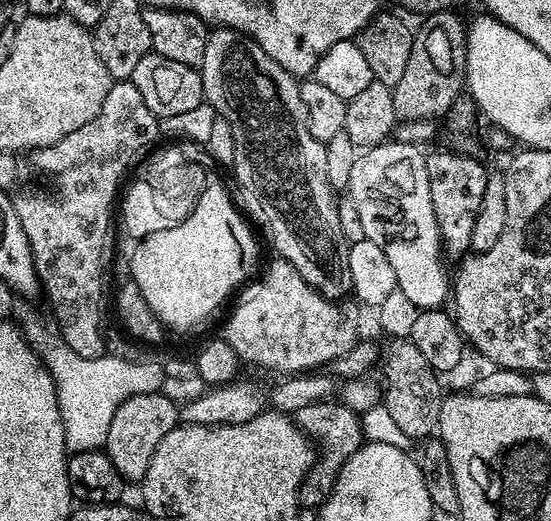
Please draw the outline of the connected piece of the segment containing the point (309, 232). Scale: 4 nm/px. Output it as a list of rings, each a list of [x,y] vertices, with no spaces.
[[[223,27],[213,28],[209,32],[208,42],[206,43],[206,55],[198,68],[200,70],[200,78],[202,79],[202,87],[204,88],[205,102],[213,105],[217,114],[226,123],[230,123],[230,127],[234,131],[234,143],[236,146],[234,147],[234,159],[232,160],[231,168],[233,170],[236,169],[236,181],[240,184],[238,201],[242,206],[243,212],[250,218],[253,226],[259,229],[260,225],[261,231],[268,236],[269,243],[276,248],[275,256],[279,260],[289,261],[298,271],[298,275],[302,275],[302,279],[306,279],[306,283],[310,283],[310,287],[317,289],[326,299],[337,303],[343,302],[343,297],[352,293],[350,259],[348,258],[349,242],[345,241],[342,235],[342,227],[338,219],[338,197],[333,190],[332,184],[328,182],[328,176],[326,175],[326,144],[323,141],[314,139],[314,135],[310,135],[306,107],[302,103],[300,81],[293,77],[290,71],[286,71],[286,67],[278,67],[276,59],[266,55],[266,51],[262,51],[262,47],[258,47],[258,43],[252,37],[239,33],[237,29],[226,29]]]

